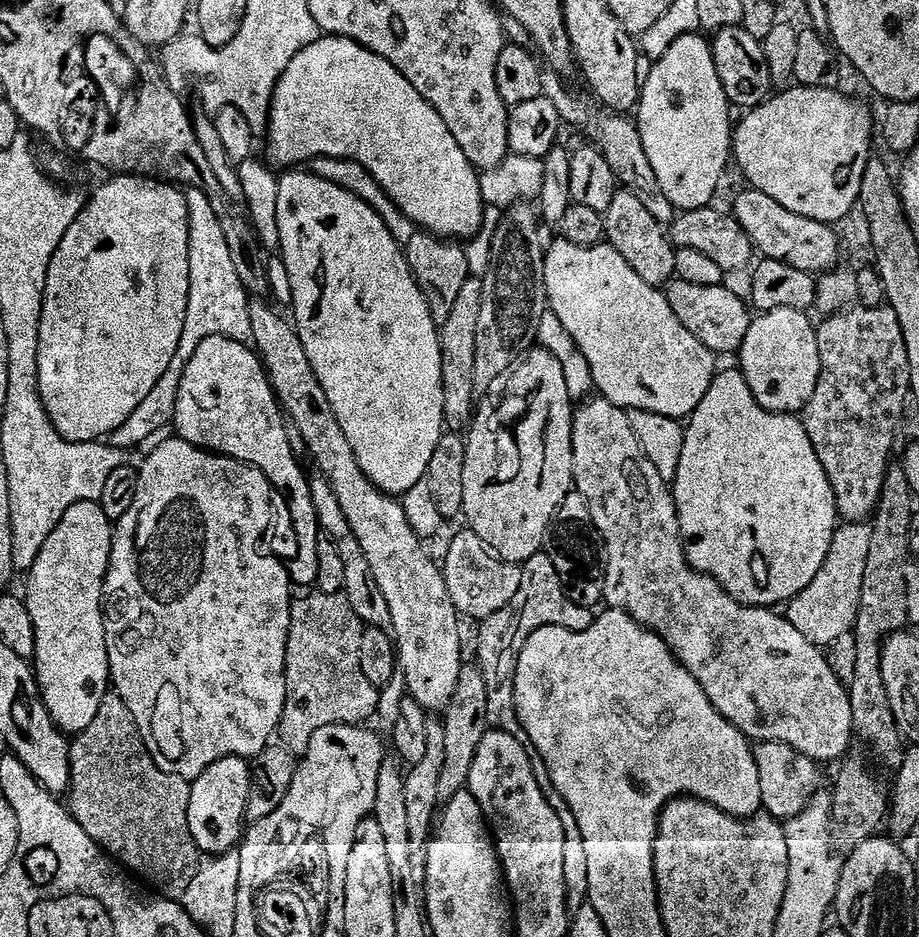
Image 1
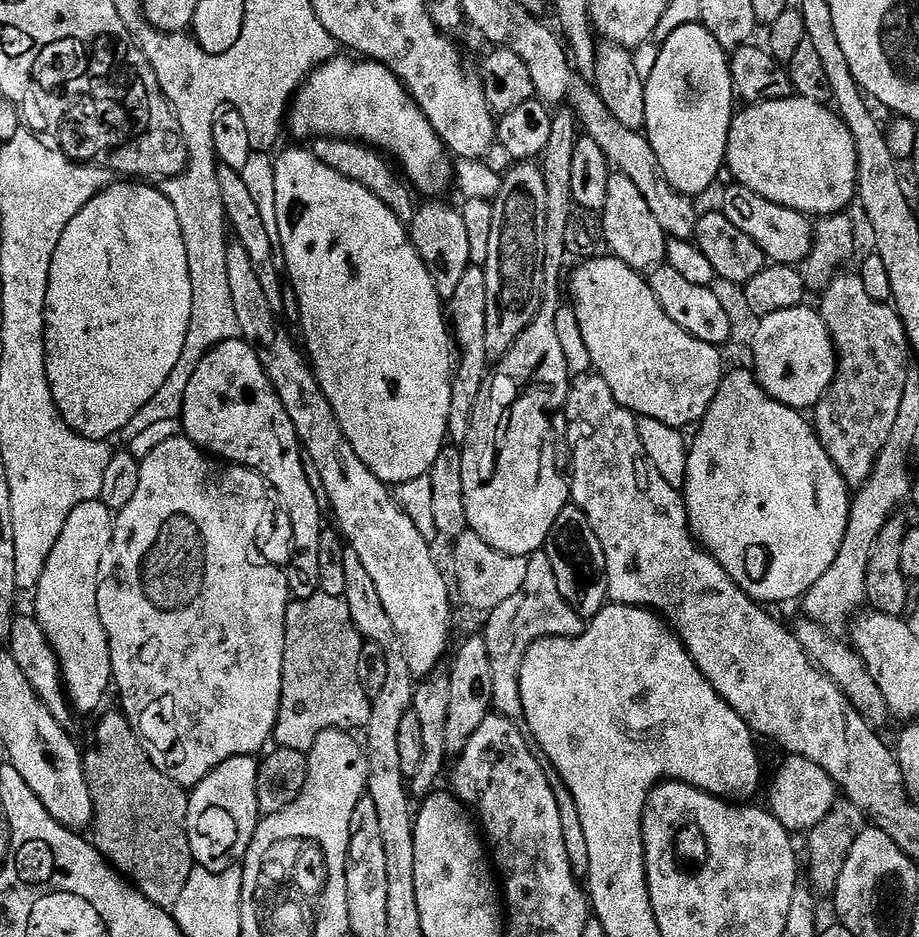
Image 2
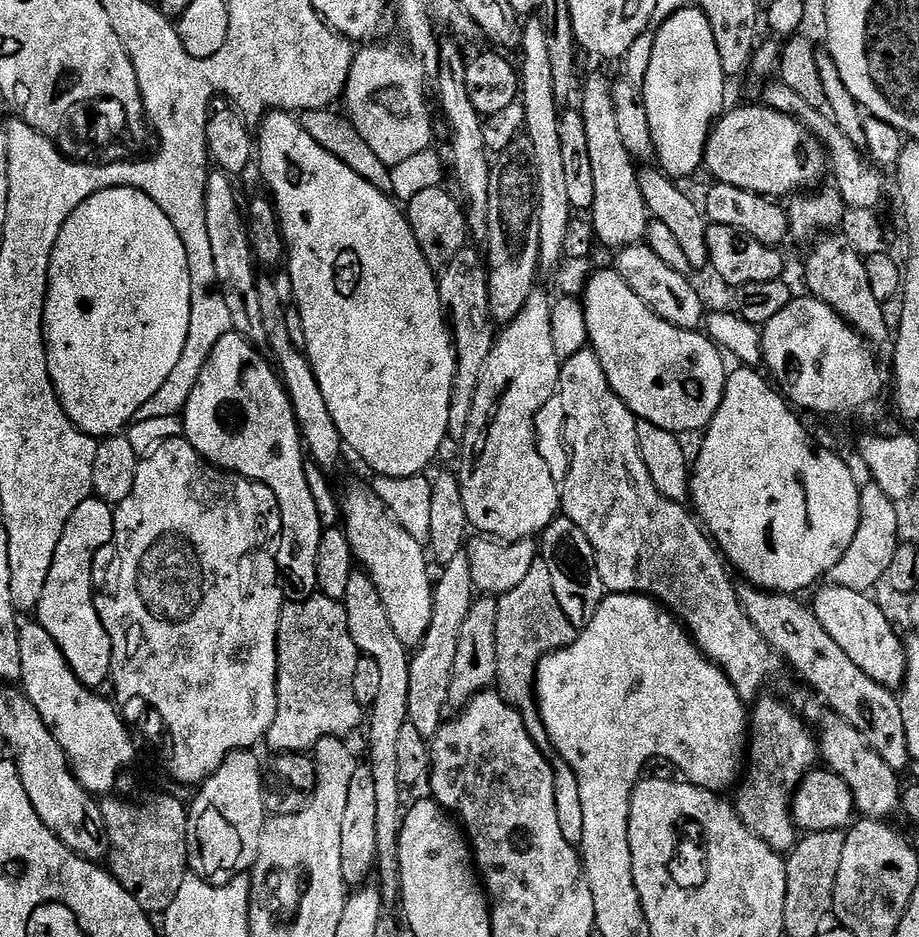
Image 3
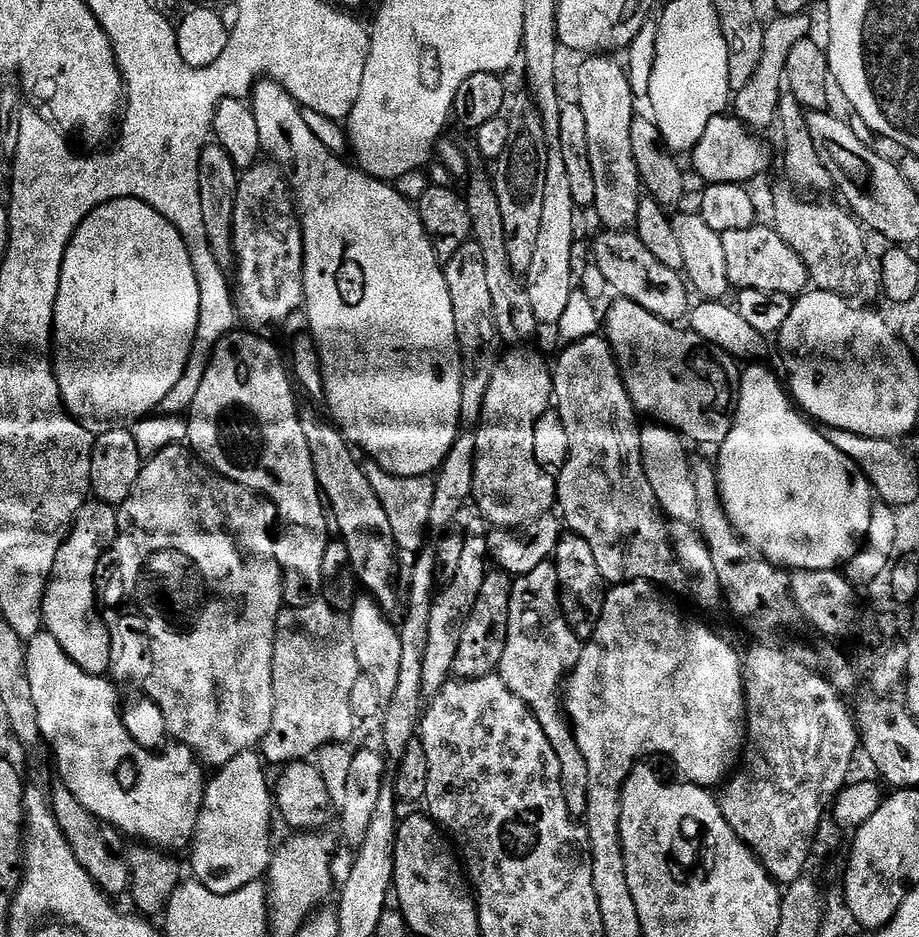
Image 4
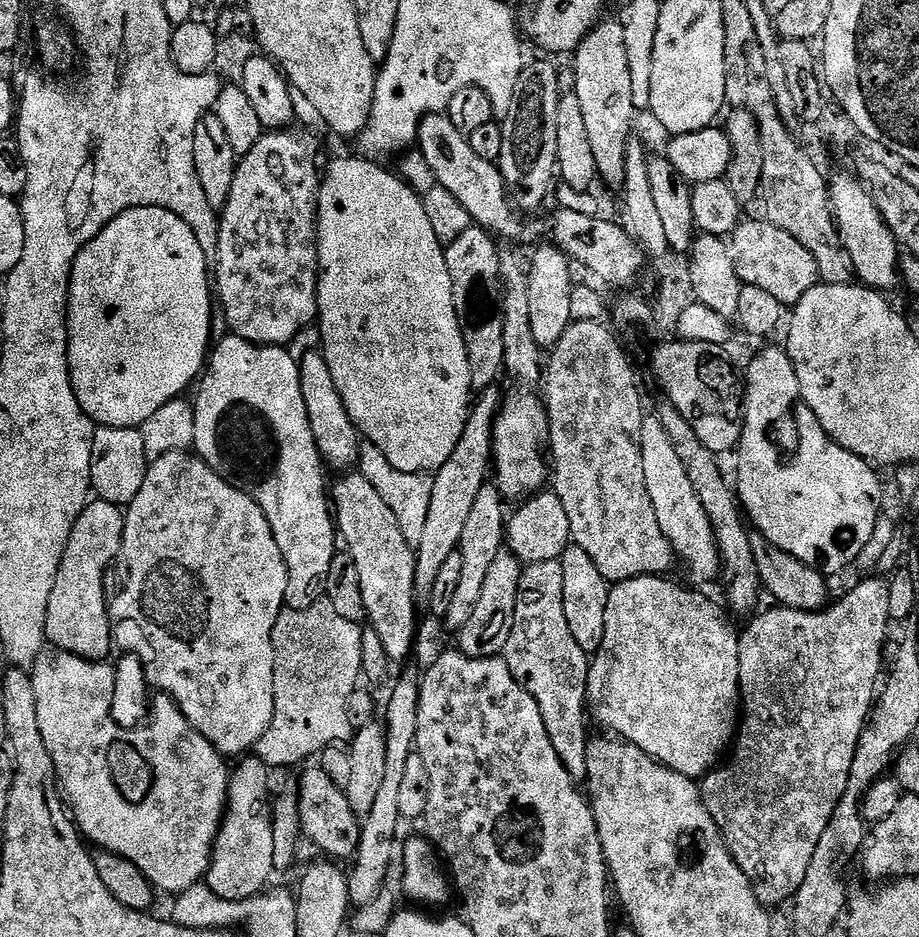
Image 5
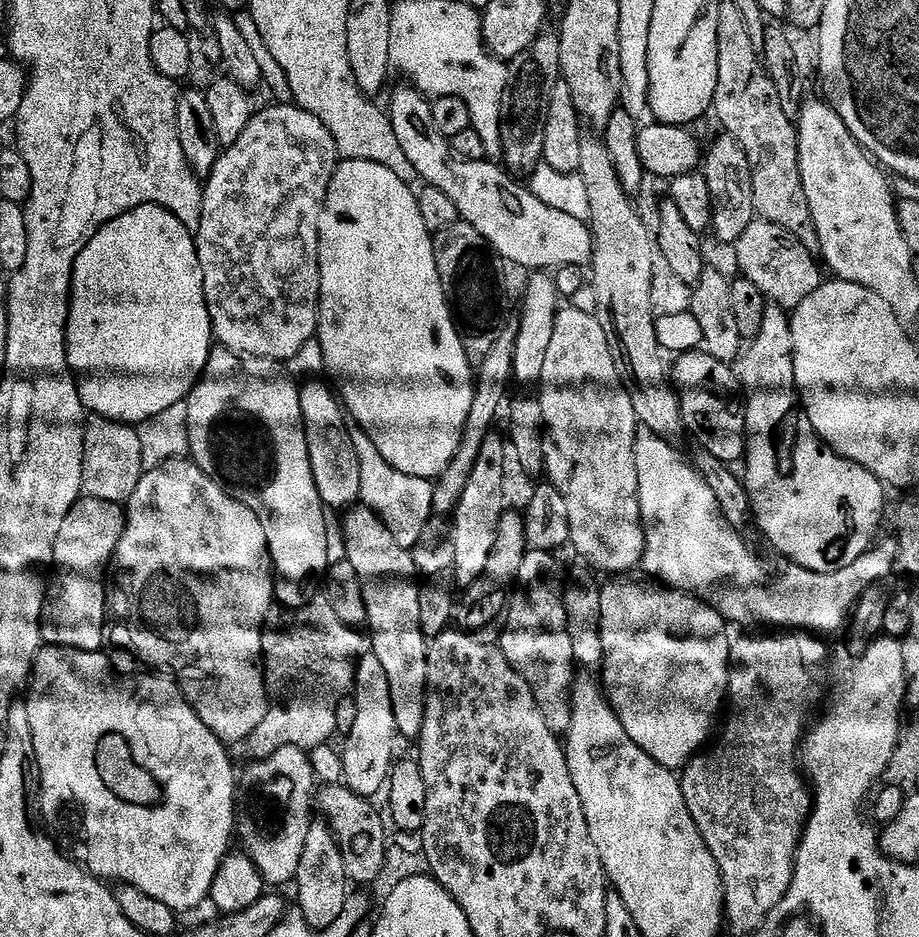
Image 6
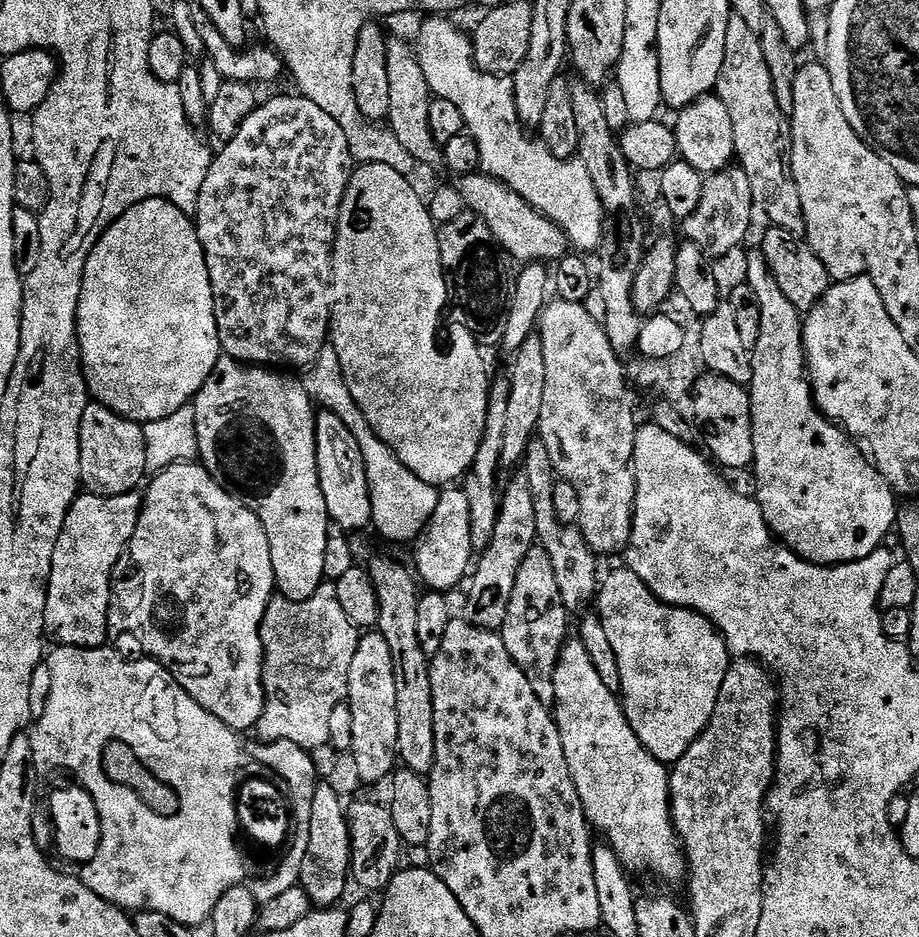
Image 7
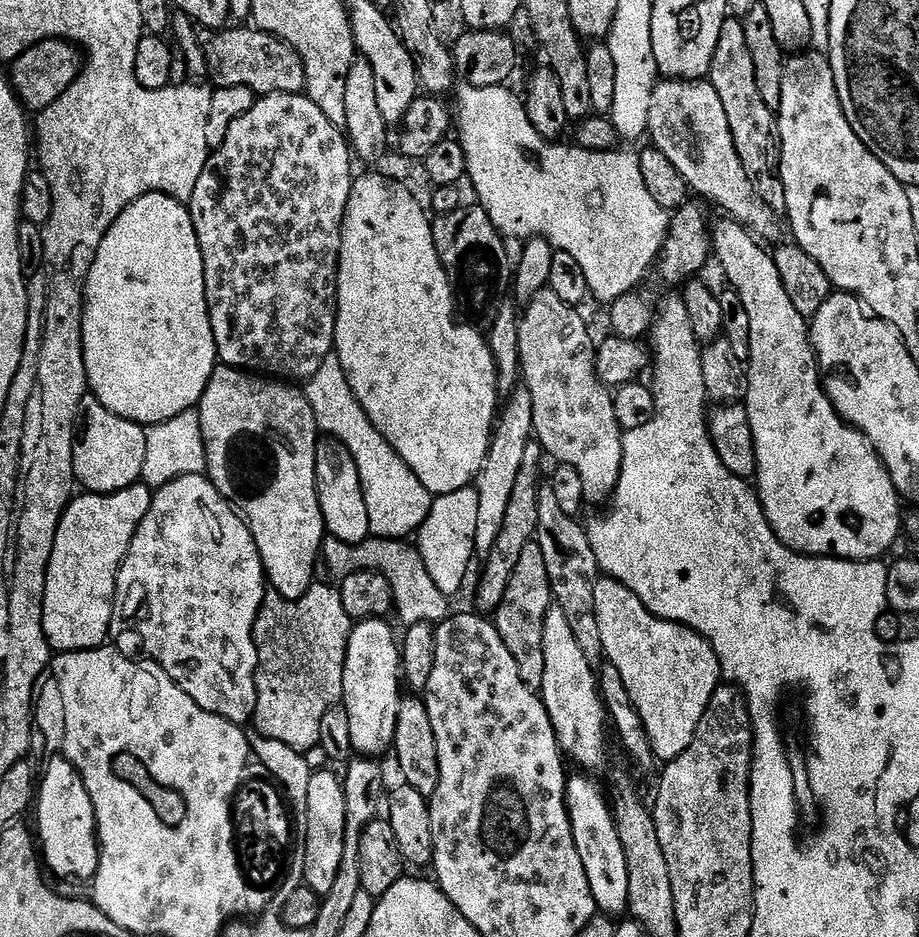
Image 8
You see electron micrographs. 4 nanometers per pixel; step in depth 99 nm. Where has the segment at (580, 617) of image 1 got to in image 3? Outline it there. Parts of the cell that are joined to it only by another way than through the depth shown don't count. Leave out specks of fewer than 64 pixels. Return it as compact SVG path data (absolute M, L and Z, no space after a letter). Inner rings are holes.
M538 558L530 570L530 574L526 574L526 578L522 578L522 582L518 582L518 586L514 586L514 590L505 592L503 596L499 597L498 603L500 605L498 634L496 635L498 674L495 687L498 689L500 697L520 711L520 717L532 726L540 719L540 706L536 698L536 680L541 660L559 648L568 648L572 645L576 641L578 630L572 625L570 618L566 618L566 614L558 602L558 594L554 594L554 574L550 574L550 562L547 558Z

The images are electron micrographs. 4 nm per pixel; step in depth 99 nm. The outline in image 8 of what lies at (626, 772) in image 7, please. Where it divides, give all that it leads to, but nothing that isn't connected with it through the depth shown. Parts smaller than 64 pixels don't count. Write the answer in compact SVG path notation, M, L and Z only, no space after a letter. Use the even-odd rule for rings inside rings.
M553 606L546 614L546 626L542 630L542 650L546 658L546 670L542 670L542 686L539 695L544 701L546 710L550 714L550 722L556 731L556 737L560 740L561 749L576 764L581 764L581 769L600 768L608 760L608 752L604 749L604 724L606 728L606 713L604 699L600 697L598 687L598 672L590 662L586 662L586 654L582 654L574 633L570 631L570 622L566 614L558 606Z

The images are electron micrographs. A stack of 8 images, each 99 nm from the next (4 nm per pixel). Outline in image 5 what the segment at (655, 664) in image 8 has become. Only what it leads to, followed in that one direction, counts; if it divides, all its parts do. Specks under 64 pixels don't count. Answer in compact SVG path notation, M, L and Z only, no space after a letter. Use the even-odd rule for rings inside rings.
M653 574L650 576L639 576L638 578L630 578L629 580L621 580L619 582L613 583L608 589L608 601L606 602L606 608L604 610L604 633L602 634L602 642L600 643L600 649L594 653L591 657L590 663L588 665L588 699L586 701L587 711L601 724L604 728L609 728L609 733L615 734L619 739L628 741L629 744L635 746L635 748L641 748L643 752L647 752L656 757L657 761L660 762L676 762L672 760L688 760L688 768L686 767L687 775L693 778L703 778L712 771L713 768L717 767L718 761L721 759L720 751L723 750L724 744L725 748L733 743L734 737L736 735L736 730L738 727L738 701L740 698L740 683L738 682L738 672L737 672L737 650L738 645L738 632L737 629L732 629L730 625L724 621L725 609L715 604L708 596L703 596L700 592L691 592L688 588L679 588L672 580L664 580L663 575Z

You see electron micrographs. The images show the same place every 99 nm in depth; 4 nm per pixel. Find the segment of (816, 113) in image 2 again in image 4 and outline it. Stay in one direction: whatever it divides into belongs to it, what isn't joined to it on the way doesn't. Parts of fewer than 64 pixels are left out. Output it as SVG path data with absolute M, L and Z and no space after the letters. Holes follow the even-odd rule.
M717 114L710 118L706 134L697 142L690 153L692 164L698 175L709 184L742 184L760 176L768 168L768 148L759 140L755 131L737 120L732 114Z

